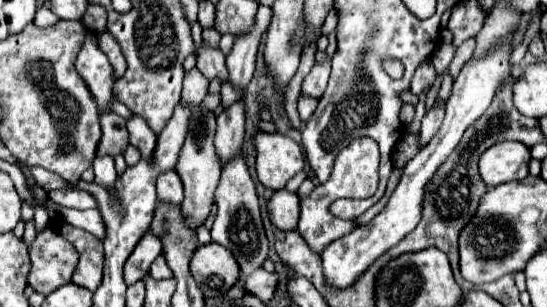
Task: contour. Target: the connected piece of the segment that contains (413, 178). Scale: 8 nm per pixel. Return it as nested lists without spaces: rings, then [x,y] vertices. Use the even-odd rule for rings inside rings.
[[[519,25],[513,27],[507,37],[497,39],[493,43],[493,51],[489,55],[483,55],[483,59],[479,59],[479,57],[469,59],[461,67],[461,73],[455,77],[453,91],[447,101],[447,115],[445,115],[443,125],[439,127],[435,137],[421,149],[421,153],[409,161],[409,165],[405,167],[401,181],[399,181],[397,189],[393,191],[385,209],[371,223],[353,229],[351,233],[343,235],[341,239],[337,239],[325,247],[325,251],[321,253],[323,271],[325,271],[325,279],[329,279],[329,283],[333,283],[333,287],[349,287],[357,279],[357,275],[361,275],[383,251],[397,245],[405,235],[409,235],[413,231],[413,227],[417,227],[417,223],[421,219],[421,195],[423,195],[425,183],[433,177],[433,171],[437,171],[437,167],[447,159],[447,155],[453,151],[453,147],[457,147],[465,129],[485,113],[485,109],[493,101],[493,95],[505,81],[505,77],[511,75],[511,69],[513,69],[511,53],[513,53],[513,41],[515,41],[517,31],[519,31]]]

